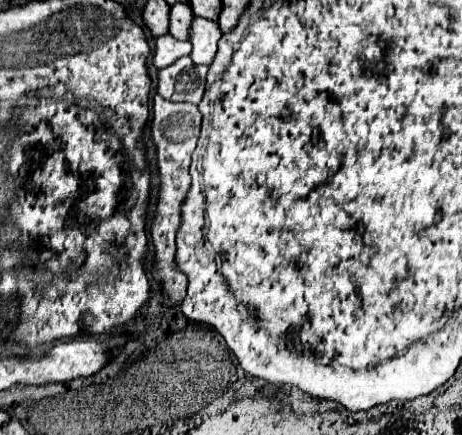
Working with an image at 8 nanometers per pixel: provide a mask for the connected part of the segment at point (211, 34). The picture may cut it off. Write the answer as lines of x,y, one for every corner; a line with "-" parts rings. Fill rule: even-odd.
194,18
194,24
190,24
190,44
192,44
190,58
192,58
192,62
210,64
214,60
220,36
222,36
222,32
216,22

